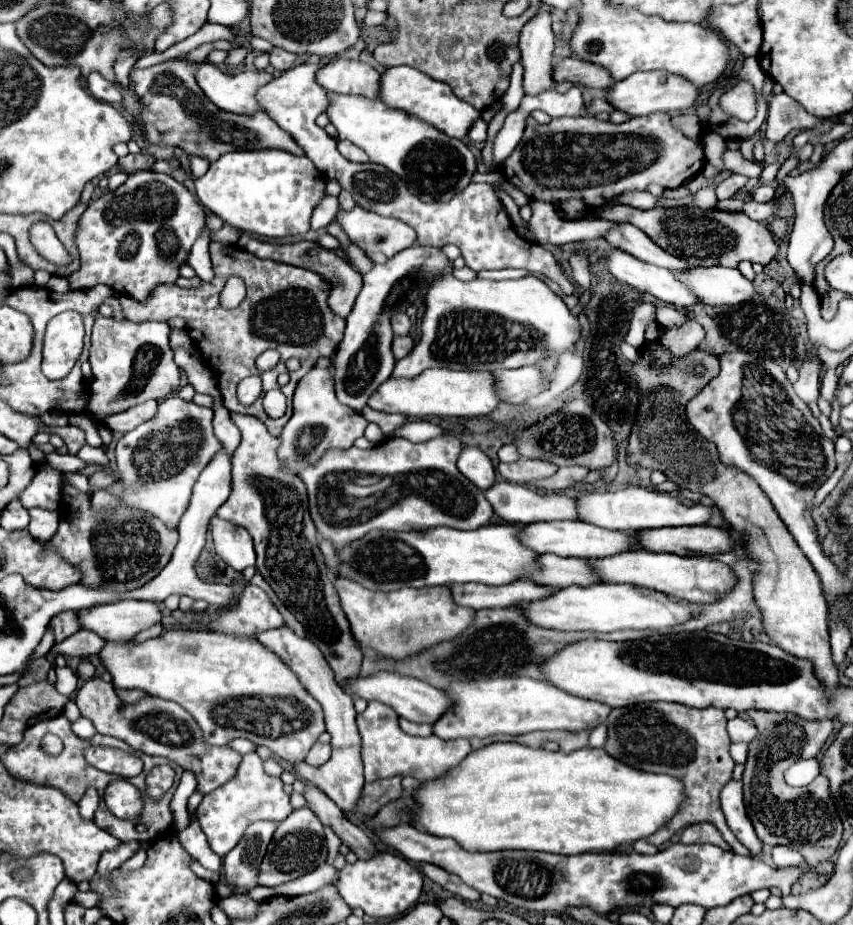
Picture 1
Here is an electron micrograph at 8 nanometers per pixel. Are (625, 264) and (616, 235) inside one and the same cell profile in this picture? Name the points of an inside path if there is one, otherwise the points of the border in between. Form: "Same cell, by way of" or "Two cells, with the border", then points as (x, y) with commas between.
Two cells, with the border (615, 249), (620, 249), (634, 255), (642, 262), (667, 268), (675, 275)

